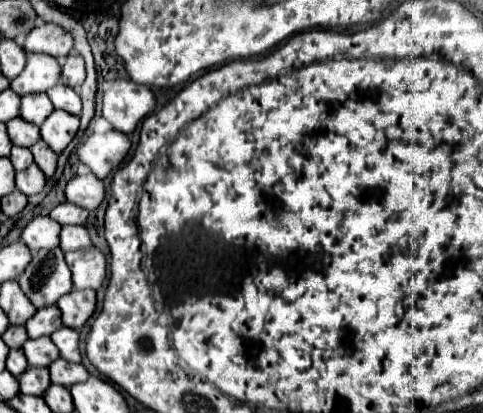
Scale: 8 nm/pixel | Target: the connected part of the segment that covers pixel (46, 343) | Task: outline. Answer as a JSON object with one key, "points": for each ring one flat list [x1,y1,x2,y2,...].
{"points":[[48,336,42,338,28,338,22,346,28,364,30,366,50,366,50,362,54,362,58,358,58,348,54,346,54,342]]}

